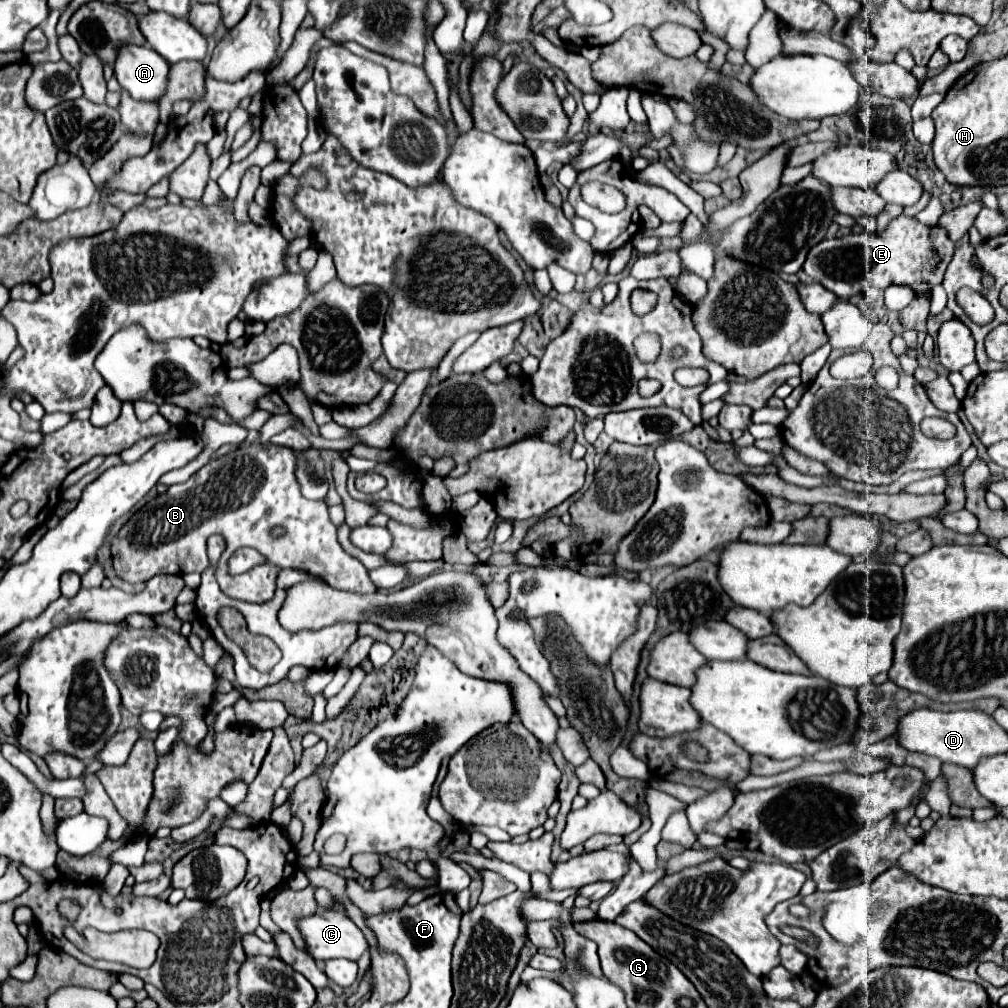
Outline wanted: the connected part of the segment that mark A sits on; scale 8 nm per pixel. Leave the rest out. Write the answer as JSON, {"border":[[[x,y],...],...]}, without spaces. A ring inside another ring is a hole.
{"border":[[[129,44],[117,56],[115,78],[131,98],[139,102],[161,102],[167,94],[169,64],[153,48]]]}

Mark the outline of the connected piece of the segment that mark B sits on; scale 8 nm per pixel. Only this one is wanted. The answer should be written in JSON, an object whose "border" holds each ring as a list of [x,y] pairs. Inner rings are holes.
{"border":[[[251,444],[251,446],[243,446],[243,448],[239,448],[239,450],[235,450],[235,452],[227,454],[227,456],[223,456],[223,458],[211,460],[207,466],[203,466],[199,472],[195,472],[187,482],[169,486],[169,490],[167,490],[163,496],[157,496],[155,500],[147,502],[147,504],[145,504],[145,506],[143,506],[143,508],[141,508],[141,510],[139,510],[139,512],[137,512],[137,514],[135,514],[135,516],[125,524],[125,526],[123,526],[123,530],[117,534],[117,538],[115,538],[113,546],[111,546],[113,556],[115,556],[115,572],[117,572],[117,576],[123,578],[123,580],[127,580],[127,582],[131,582],[131,584],[137,584],[137,582],[147,582],[147,580],[151,580],[151,578],[157,576],[157,574],[187,574],[187,572],[203,572],[203,570],[207,568],[207,564],[209,564],[209,562],[207,562],[207,552],[205,552],[207,538],[209,538],[211,534],[221,534],[221,536],[225,536],[227,548],[225,548],[225,552],[223,552],[223,556],[221,556],[221,560],[219,560],[219,566],[217,566],[217,572],[215,572],[215,574],[217,574],[217,580],[219,580],[221,590],[231,598],[241,598],[241,600],[247,600],[247,602],[251,603],[262,603],[273,598],[276,590],[275,586],[273,586],[275,580],[271,578],[271,572],[263,568],[265,564],[271,566],[271,568],[281,568],[281,570],[285,570],[285,568],[295,568],[295,570],[309,572],[309,574],[313,574],[313,576],[319,576],[321,580],[325,580],[329,586],[333,586],[333,588],[337,588],[337,590],[361,592],[361,594],[377,592],[379,588],[371,582],[367,568],[365,568],[359,560],[355,560],[353,556],[349,556],[349,554],[341,548],[341,544],[337,542],[337,528],[335,528],[335,524],[333,524],[331,518],[329,518],[329,512],[327,512],[327,504],[325,504],[325,500],[307,500],[307,498],[303,498],[303,494],[301,494],[301,486],[299,486],[297,476],[295,476],[295,464],[297,464],[297,458],[295,458],[295,452],[293,452],[291,448],[275,446],[275,444]],[[275,526],[283,526],[287,532],[285,532],[281,538],[271,538],[269,532],[271,532],[271,528],[275,528]],[[245,546],[259,550],[259,554],[263,554],[267,562],[265,562],[265,564],[259,564],[259,566],[255,566],[255,568],[251,568],[251,570],[247,570],[247,572],[243,572],[243,574],[237,574],[237,576],[229,575],[229,558],[231,558],[239,548],[245,548]]]}

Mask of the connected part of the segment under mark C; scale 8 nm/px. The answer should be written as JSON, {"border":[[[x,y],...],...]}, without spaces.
{"border":[[[321,910],[313,916],[299,920],[299,930],[307,942],[307,952],[315,960],[347,958],[359,960],[369,942],[365,934],[355,926],[355,922],[345,914],[335,910]]]}

